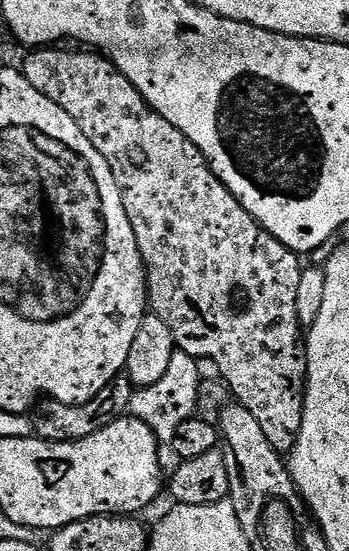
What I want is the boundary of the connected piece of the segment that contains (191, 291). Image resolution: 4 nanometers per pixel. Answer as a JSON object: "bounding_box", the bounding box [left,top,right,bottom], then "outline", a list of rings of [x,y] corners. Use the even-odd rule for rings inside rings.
{"bounding_box":[23,46,307,454],"outline":[[[42,46],[26,51],[24,53],[26,55],[25,65],[23,65],[25,77],[27,82],[31,82],[31,86],[35,86],[35,90],[39,90],[47,98],[51,98],[51,102],[55,102],[60,108],[67,110],[67,114],[71,114],[71,118],[75,118],[79,130],[83,130],[83,134],[87,134],[91,146],[95,146],[95,150],[99,150],[99,154],[103,154],[103,158],[107,158],[107,166],[111,166],[111,170],[115,174],[115,182],[121,191],[123,210],[127,210],[127,222],[131,222],[131,230],[135,230],[135,242],[139,246],[141,260],[145,263],[147,304],[151,309],[152,315],[163,318],[163,322],[167,322],[167,330],[171,330],[173,343],[180,351],[196,358],[211,358],[219,366],[221,380],[226,389],[231,393],[232,399],[236,403],[242,404],[247,410],[251,410],[251,414],[255,417],[255,422],[259,422],[263,435],[267,437],[267,442],[271,442],[274,450],[282,454],[292,452],[295,442],[299,438],[299,430],[303,426],[305,379],[307,378],[303,325],[301,325],[297,317],[295,298],[293,296],[293,284],[299,284],[299,278],[303,271],[303,264],[297,261],[300,260],[298,253],[293,252],[287,246],[283,246],[283,242],[279,242],[270,232],[263,230],[263,226],[259,221],[251,218],[251,214],[247,214],[247,210],[237,201],[235,194],[231,194],[231,190],[227,190],[227,186],[223,181],[214,174],[211,165],[205,161],[205,155],[179,129],[171,126],[171,122],[167,122],[167,118],[163,118],[159,113],[153,111],[150,104],[141,97],[135,85],[109,61],[108,56],[96,50],[77,50],[81,52],[72,52],[69,48],[61,47],[65,46]],[[227,260],[229,262],[233,262],[233,260],[237,262],[239,260],[241,266],[233,266],[233,264],[227,266]],[[215,264],[225,264],[221,268],[243,268],[245,272],[249,272],[251,278],[255,278],[257,272],[263,272],[265,284],[195,284],[195,278],[197,278],[197,272],[199,272],[197,268],[207,268],[207,266],[213,268]],[[231,298],[233,298],[237,314],[231,308]]]}

